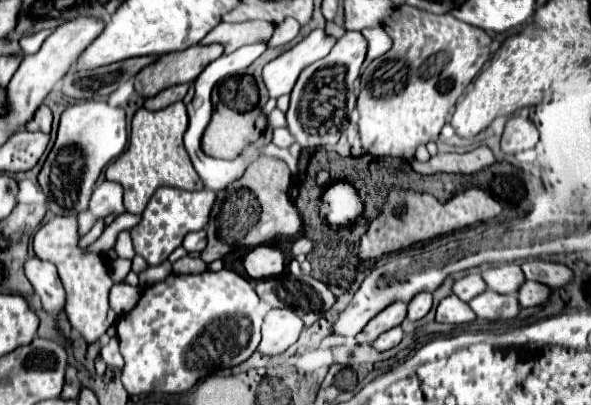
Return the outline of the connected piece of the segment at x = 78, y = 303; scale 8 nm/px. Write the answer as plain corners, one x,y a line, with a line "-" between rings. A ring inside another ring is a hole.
52,217
46,225
42,225
34,235
34,253
40,259
56,265
66,291
64,311
68,315
70,325
86,339
86,343
96,343
100,335
104,335
108,329
108,291
114,285
108,275
108,265
104,263
104,257
96,253
84,253
78,247
76,217

